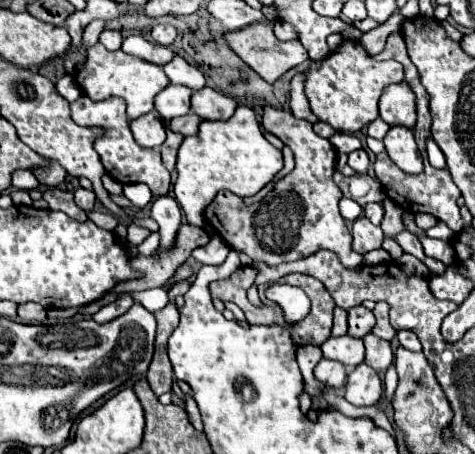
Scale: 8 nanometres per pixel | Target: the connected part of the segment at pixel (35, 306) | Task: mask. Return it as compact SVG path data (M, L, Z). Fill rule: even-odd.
M21 303L17 309L17 319L19 321L43 321L47 315L47 309L41 303Z

